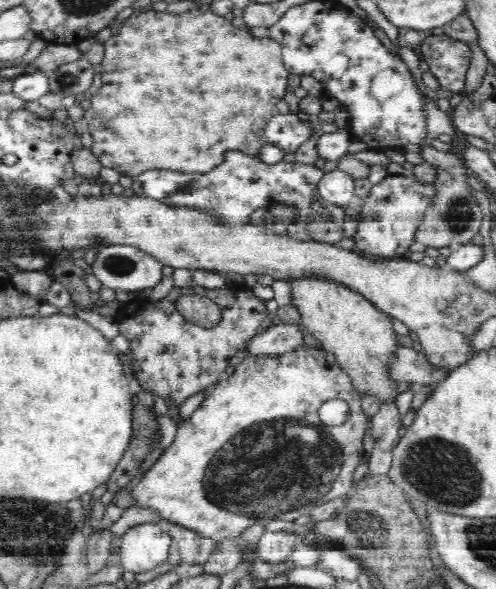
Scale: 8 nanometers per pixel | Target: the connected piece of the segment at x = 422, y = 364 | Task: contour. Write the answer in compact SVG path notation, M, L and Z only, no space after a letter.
M413 347L398 348L397 358L389 369L394 380L415 383L419 386L435 386L450 371L449 368L437 370L426 359L423 351L414 350Z

